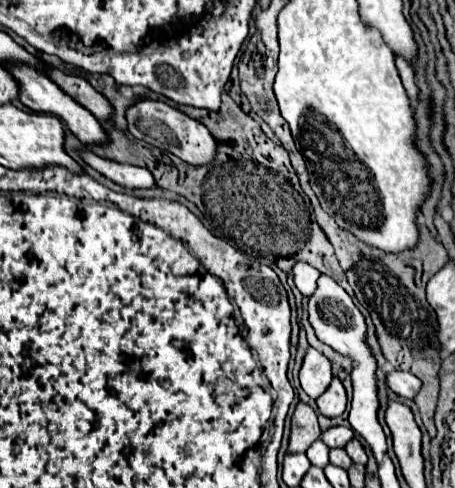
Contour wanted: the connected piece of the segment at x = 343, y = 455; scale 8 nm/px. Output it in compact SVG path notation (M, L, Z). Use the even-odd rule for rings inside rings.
M330 449L330 463L338 465L342 469L348 469L352 465L352 459L348 457L348 453L344 449Z

